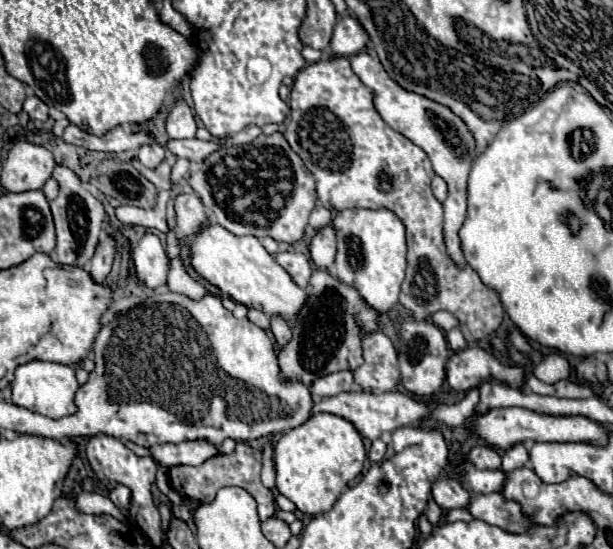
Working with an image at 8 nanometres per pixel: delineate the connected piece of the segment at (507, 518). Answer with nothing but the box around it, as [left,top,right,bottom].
[465,493,529,533]

